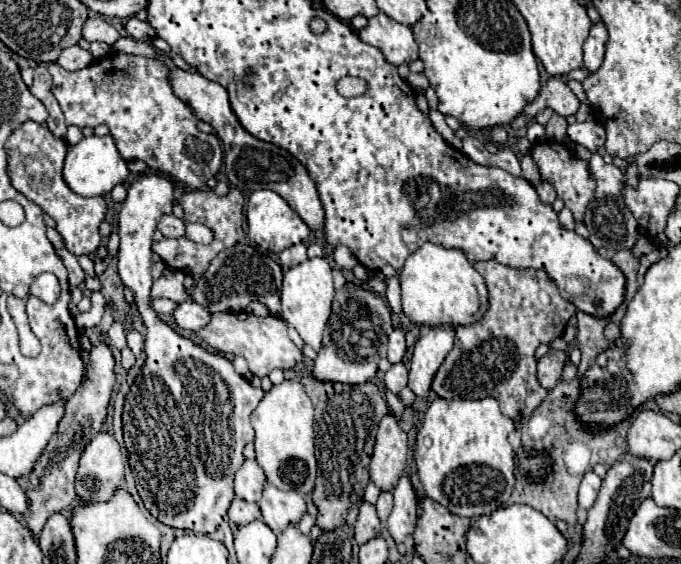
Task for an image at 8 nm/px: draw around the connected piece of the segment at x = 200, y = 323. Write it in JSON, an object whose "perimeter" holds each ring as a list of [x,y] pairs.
{"perimeter":[[[184,301],[174,311],[174,317],[176,317],[178,327],[190,329],[190,331],[198,331],[198,329],[202,329],[202,327],[206,327],[210,323],[212,313],[204,305],[198,305],[194,301]]]}

